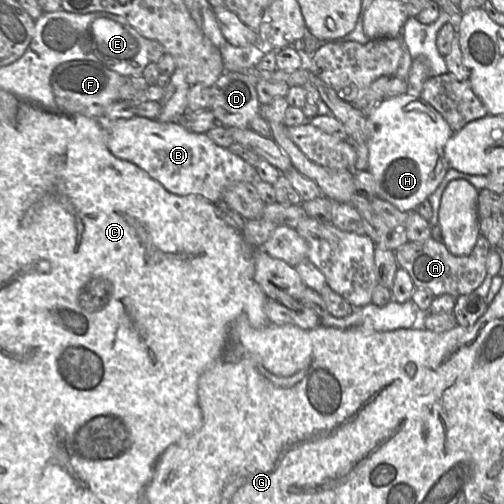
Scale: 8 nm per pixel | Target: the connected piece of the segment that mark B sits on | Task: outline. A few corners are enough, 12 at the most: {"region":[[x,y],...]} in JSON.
{"region":[[135,115],[106,145],[173,194],[220,204],[255,167],[207,134]]}

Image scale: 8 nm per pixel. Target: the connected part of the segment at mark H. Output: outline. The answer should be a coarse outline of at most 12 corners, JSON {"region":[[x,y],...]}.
{"region":[[421,95],[367,116],[377,196],[416,210],[450,169],[453,133]]}

